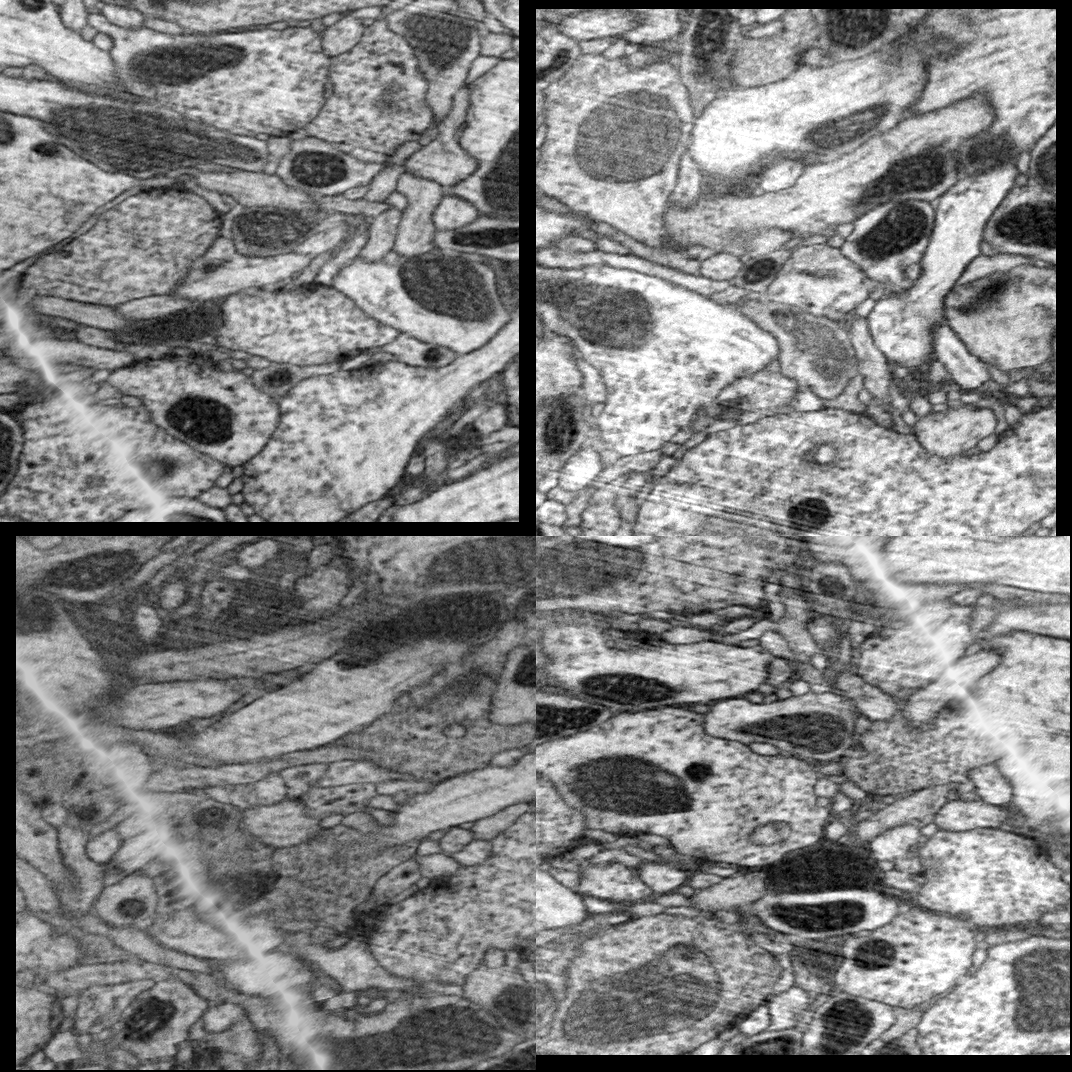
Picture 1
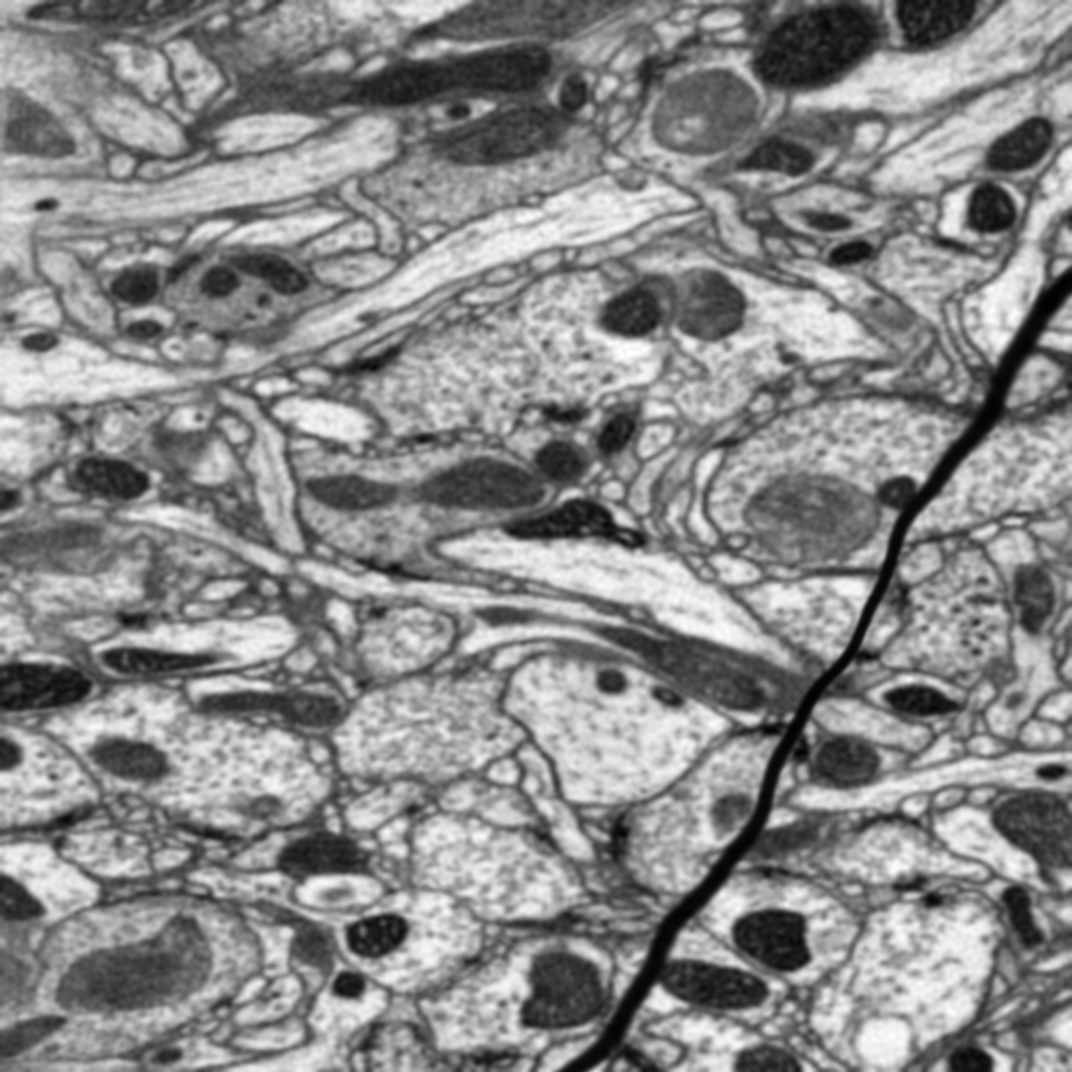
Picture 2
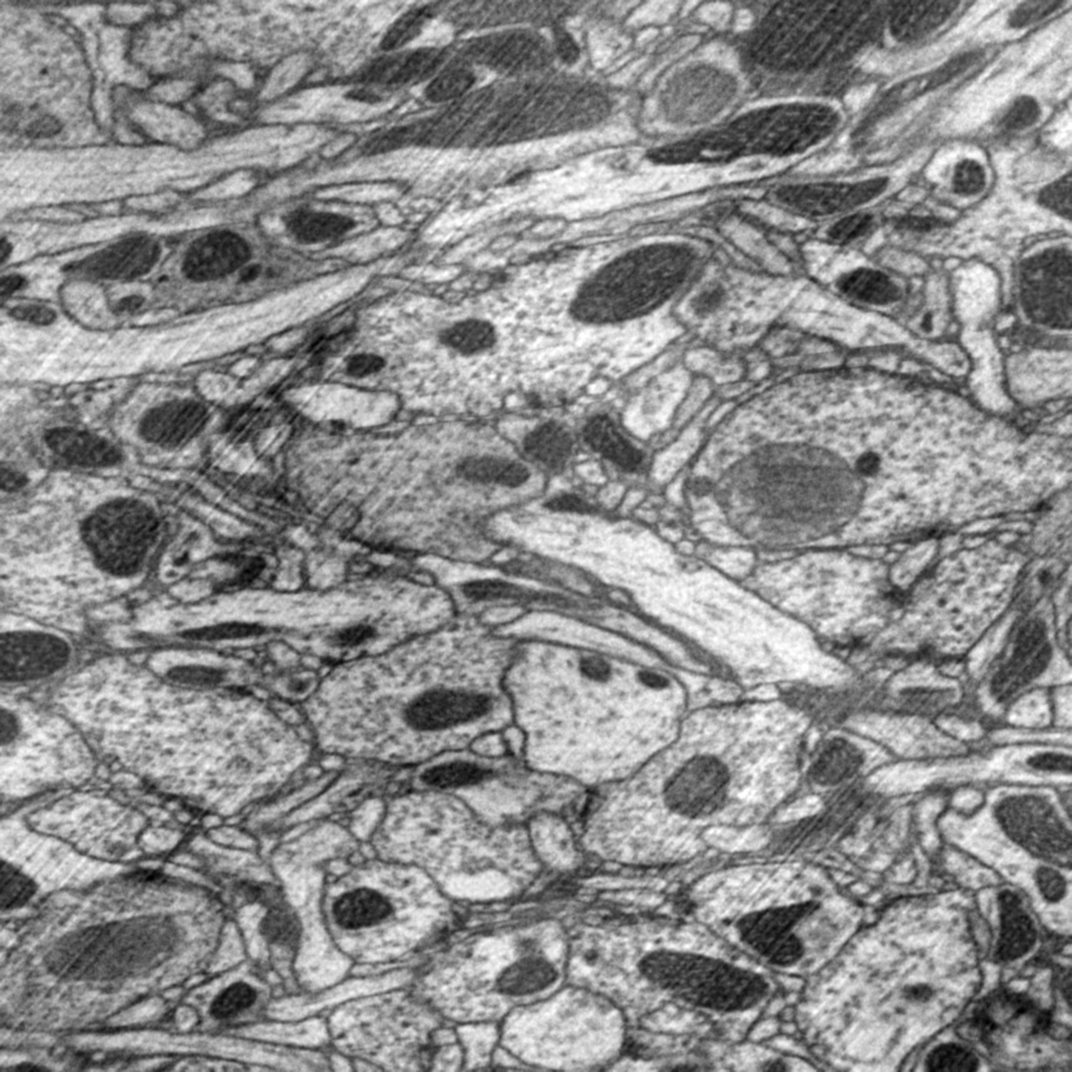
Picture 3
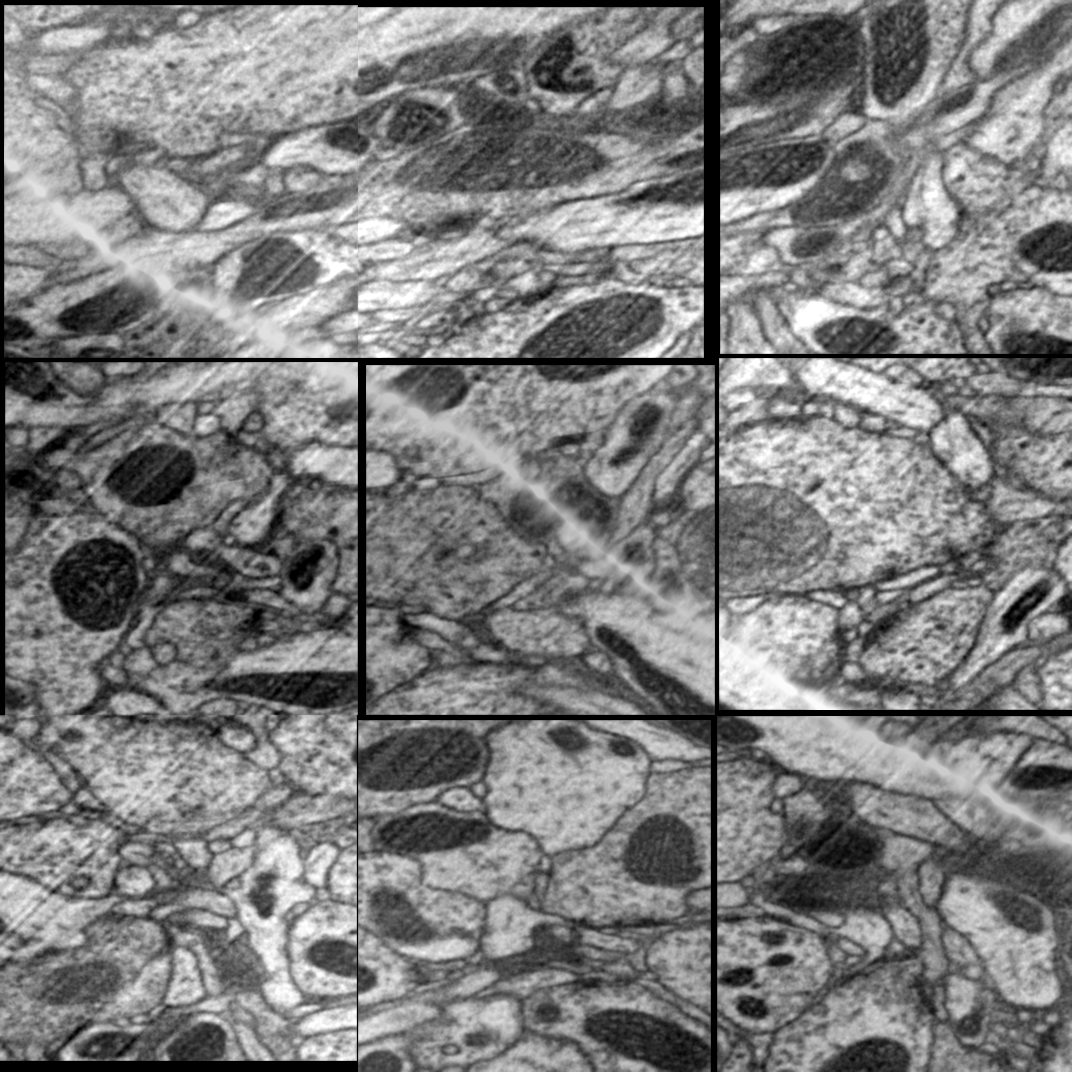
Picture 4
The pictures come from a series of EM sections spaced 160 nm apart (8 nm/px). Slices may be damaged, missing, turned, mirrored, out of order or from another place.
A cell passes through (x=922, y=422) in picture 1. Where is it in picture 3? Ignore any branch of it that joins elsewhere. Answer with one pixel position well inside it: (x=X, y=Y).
(x=1036, y=375)

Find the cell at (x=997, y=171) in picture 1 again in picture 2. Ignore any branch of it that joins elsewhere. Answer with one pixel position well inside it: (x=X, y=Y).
(x=1002, y=322)

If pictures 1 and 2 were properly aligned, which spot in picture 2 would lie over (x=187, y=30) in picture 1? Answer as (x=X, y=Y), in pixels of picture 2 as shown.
(x=798, y=571)

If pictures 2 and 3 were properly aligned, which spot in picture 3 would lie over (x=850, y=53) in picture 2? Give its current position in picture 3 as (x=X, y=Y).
(x=842, y=35)

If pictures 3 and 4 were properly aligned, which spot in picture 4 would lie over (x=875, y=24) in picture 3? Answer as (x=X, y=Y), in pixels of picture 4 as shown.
(x=850, y=71)

